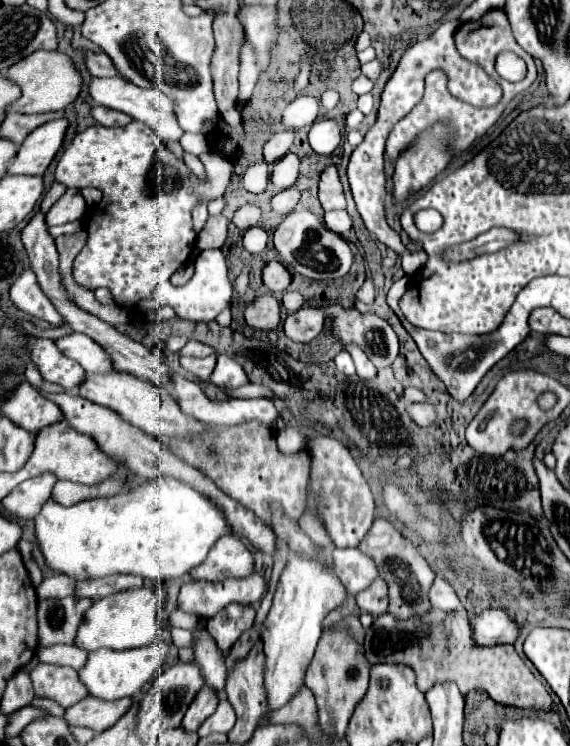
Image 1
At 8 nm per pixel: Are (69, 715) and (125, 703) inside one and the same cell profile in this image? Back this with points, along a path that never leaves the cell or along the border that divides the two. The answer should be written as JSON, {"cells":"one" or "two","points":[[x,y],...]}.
{"cells":"one","points":[[82,719]]}

